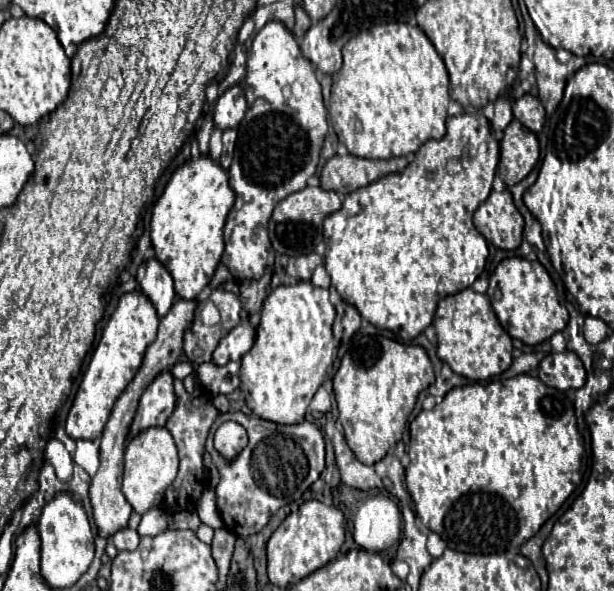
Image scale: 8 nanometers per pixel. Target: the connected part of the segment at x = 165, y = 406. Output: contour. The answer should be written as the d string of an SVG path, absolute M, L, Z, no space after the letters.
M166 370L158 374L150 386L144 390L140 404L136 408L130 432L128 432L128 442L138 436L140 432L152 428L152 426L164 426L168 416L172 414L176 406L176 396L174 396L174 384L172 384L172 372Z

